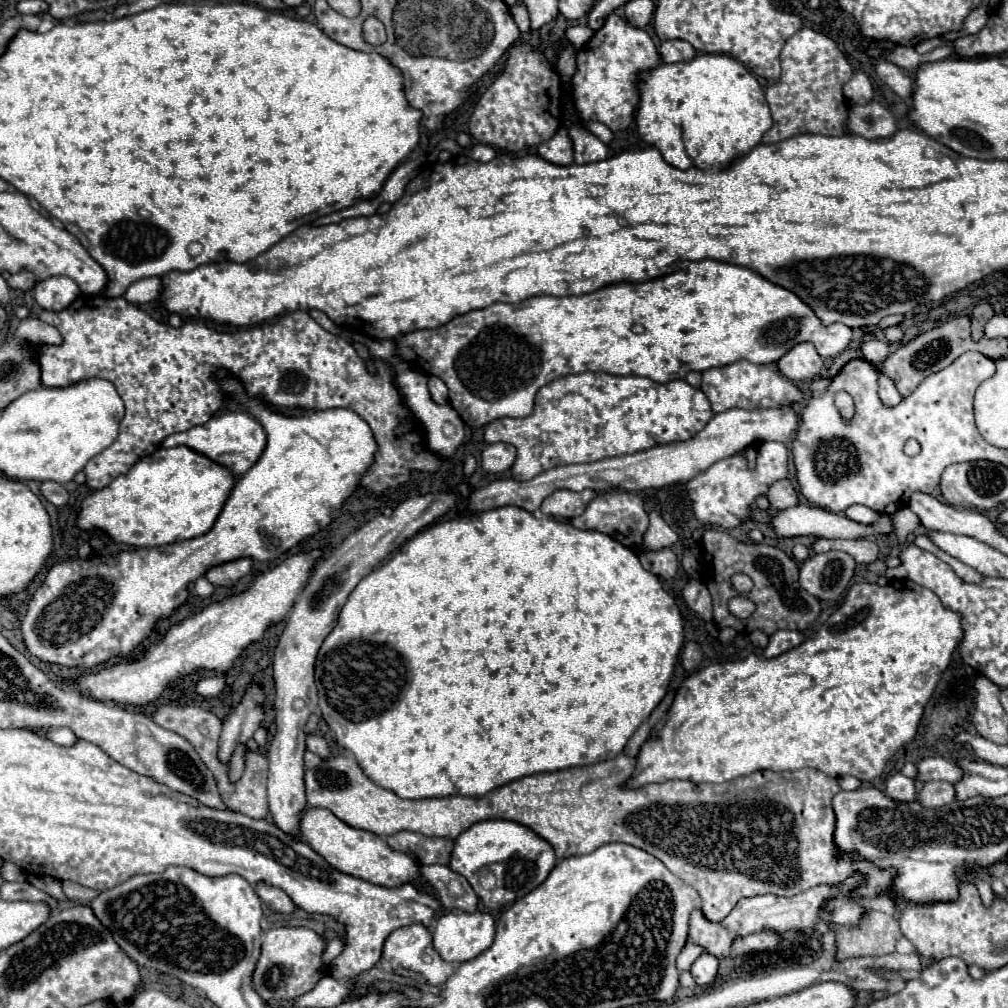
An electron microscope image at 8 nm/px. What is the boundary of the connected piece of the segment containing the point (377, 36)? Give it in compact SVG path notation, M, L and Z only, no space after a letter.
M369 17L363 23L363 39L369 45L381 45L385 41L385 27L383 27L383 23L379 19L375 19L375 17Z

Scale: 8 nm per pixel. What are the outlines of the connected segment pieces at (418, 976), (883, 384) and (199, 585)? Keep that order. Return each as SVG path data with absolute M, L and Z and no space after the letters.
M409 925L393 931L383 945L383 957L389 961L391 969L403 977L413 977L417 983L429 983L429 985L443 985L455 967L441 957L437 957L437 951L431 945L431 933L423 925Z
M881 373L881 377L879 377L879 399L881 399L883 405L887 405L887 407L895 407L895 405L899 405L899 401L903 399L903 397L899 395L899 391L895 389L893 381L891 381L887 375L883 375L883 373Z
M199 577L199 579L195 581L195 593L197 593L201 599L209 597L213 591L215 591L215 587L213 587L205 577Z

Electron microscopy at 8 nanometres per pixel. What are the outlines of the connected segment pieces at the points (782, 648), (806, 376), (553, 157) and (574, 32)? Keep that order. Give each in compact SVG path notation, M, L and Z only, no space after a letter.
M777 631L771 635L771 641L765 649L765 657L777 657L797 645L801 645L807 637L801 631Z
M799 343L793 349L789 349L779 361L777 369L791 381L811 381L819 375L823 367L823 359L819 357L815 345L811 343Z
M559 127L557 133L549 141L543 141L537 147L537 151L549 163L557 163L557 165L571 165L573 163L573 145L571 145L571 137L565 127Z
M573 25L573 27L567 27L565 31L565 39L569 45L573 45L575 49L583 47L589 39L591 39L593 31L589 27L583 27L583 25Z

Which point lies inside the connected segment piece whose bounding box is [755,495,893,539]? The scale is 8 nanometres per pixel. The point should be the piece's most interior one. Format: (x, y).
(802, 520)

